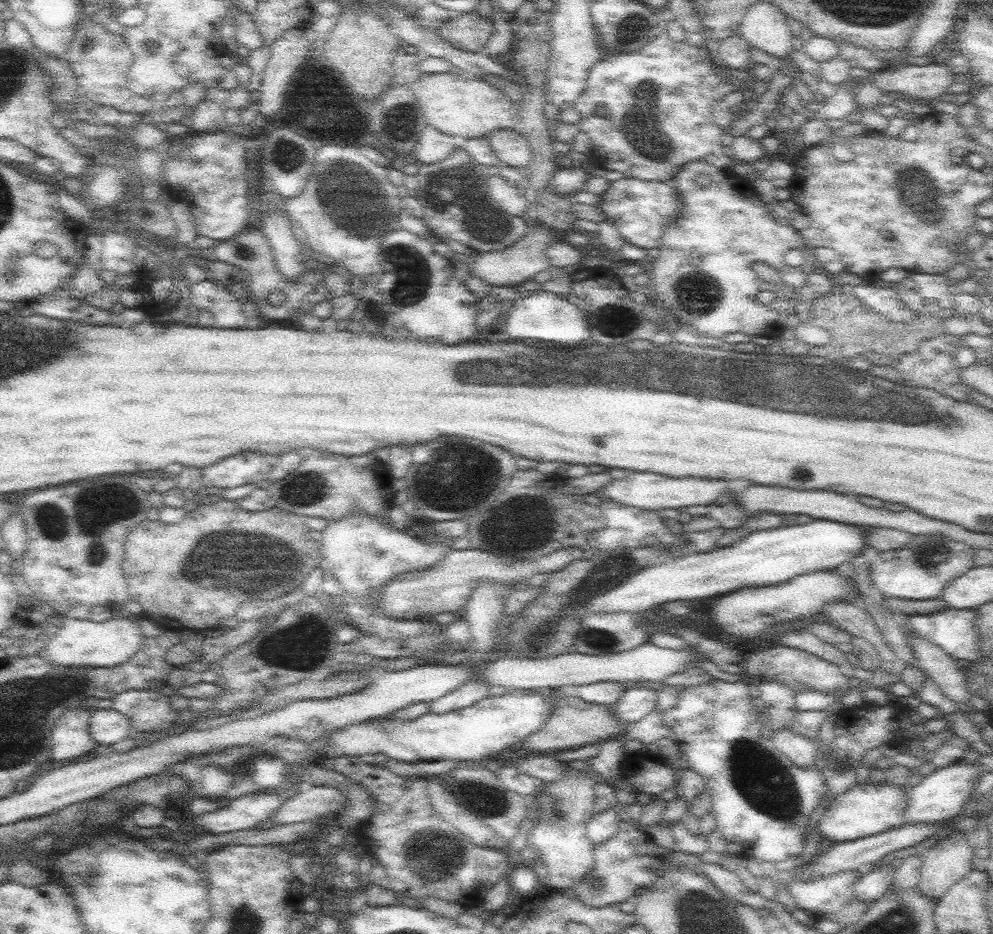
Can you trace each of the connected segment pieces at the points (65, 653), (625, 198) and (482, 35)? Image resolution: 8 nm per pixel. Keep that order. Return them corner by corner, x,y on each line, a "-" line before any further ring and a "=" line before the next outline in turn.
126,613
105,621
65,618
60,630
51,630
45,647
39,653
47,661
64,666
115,667
136,654
143,645
143,635
137,617
=
624,177
610,182
599,204
605,219
615,224
626,241
640,248
659,248
668,223
674,222
683,209
674,180
647,181
=
468,12
447,21
435,31
454,48
476,53
485,51
486,44
493,38
496,28
491,18
482,18
478,12

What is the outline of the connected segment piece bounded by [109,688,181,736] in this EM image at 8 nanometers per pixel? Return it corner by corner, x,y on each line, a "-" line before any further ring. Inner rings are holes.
158,689
127,690
116,696
109,705
130,719
132,730
130,736
167,728
181,715
174,709
169,696
162,695

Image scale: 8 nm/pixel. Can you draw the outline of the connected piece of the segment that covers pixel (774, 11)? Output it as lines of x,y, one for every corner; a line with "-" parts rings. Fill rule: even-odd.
770,2
754,3
744,16
738,34
751,48
783,60
797,45
788,25
788,16

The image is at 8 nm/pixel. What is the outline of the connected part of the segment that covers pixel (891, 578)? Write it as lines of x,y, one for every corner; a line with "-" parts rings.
940,534
912,536
911,544
880,553
870,563
869,576
885,597
929,600
939,598
953,578
973,567
975,549
966,542
956,542

